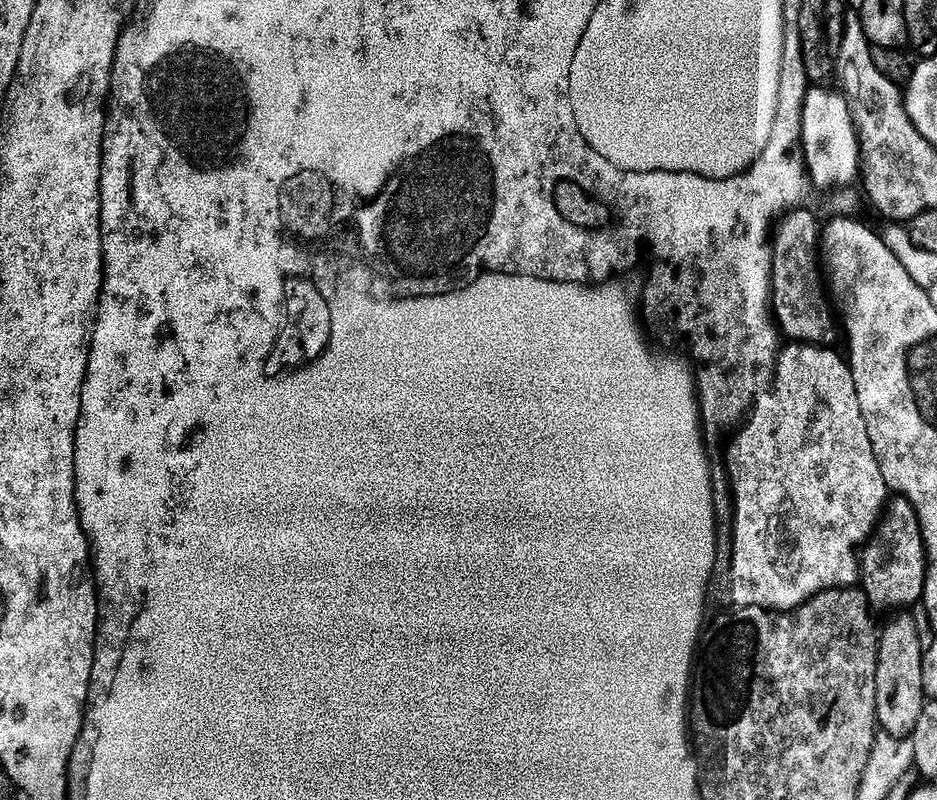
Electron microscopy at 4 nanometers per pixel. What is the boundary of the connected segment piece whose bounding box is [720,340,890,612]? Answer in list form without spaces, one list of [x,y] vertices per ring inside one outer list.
[[[808,340],[808,352],[792,352],[792,384],[748,384],[748,404],[752,404],[748,412],[756,412],[756,416],[748,420],[748,428],[740,430],[740,424],[728,424],[728,420],[736,420],[736,416],[724,416],[724,424],[720,424],[720,428],[729,428],[740,436],[740,440],[732,440],[732,444],[728,444],[728,468],[736,472],[732,480],[736,480],[736,496],[740,496],[740,500],[780,500],[780,612],[791,612],[818,594],[832,588],[851,588],[861,579],[858,553],[868,543],[880,520],[880,513],[890,499],[888,483],[886,478],[882,478],[882,466],[870,442],[866,418],[854,386],[852,367],[841,349],[839,352],[832,346],[816,348],[816,340]]]

